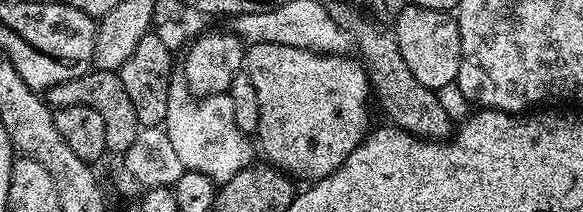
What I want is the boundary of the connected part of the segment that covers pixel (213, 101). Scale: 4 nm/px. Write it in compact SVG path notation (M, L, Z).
M231 92L216 93L212 97L192 99L189 102L188 125L171 126L168 129L170 143L174 143L174 151L178 151L178 159L182 159L185 169L198 171L222 187L227 181L234 179L238 171L253 164L253 138L247 137L249 134L235 119L235 103Z

